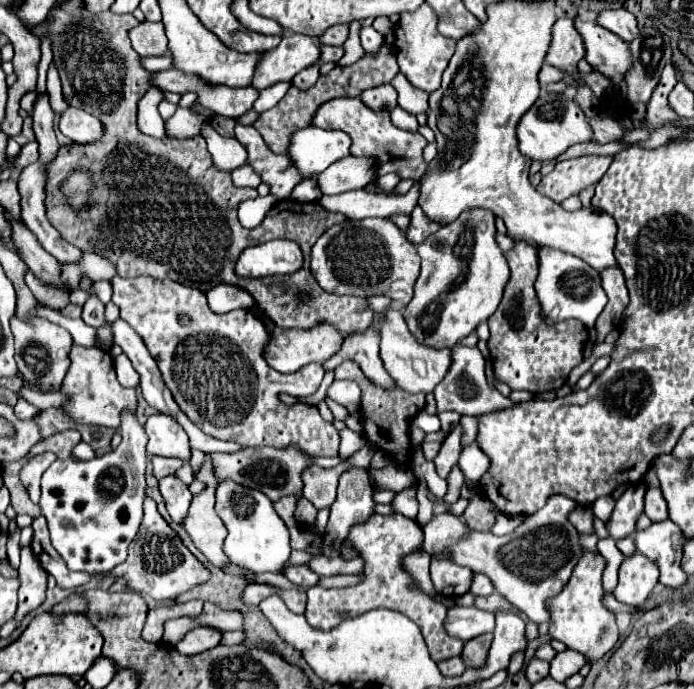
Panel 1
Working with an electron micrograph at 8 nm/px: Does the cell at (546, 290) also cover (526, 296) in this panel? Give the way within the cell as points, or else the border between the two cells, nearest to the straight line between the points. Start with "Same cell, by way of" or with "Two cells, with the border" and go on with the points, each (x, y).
Two cells, with the border (537, 246), (539, 273), (534, 287), (544, 321), (548, 325), (553, 325), (570, 319), (579, 319), (589, 328)

